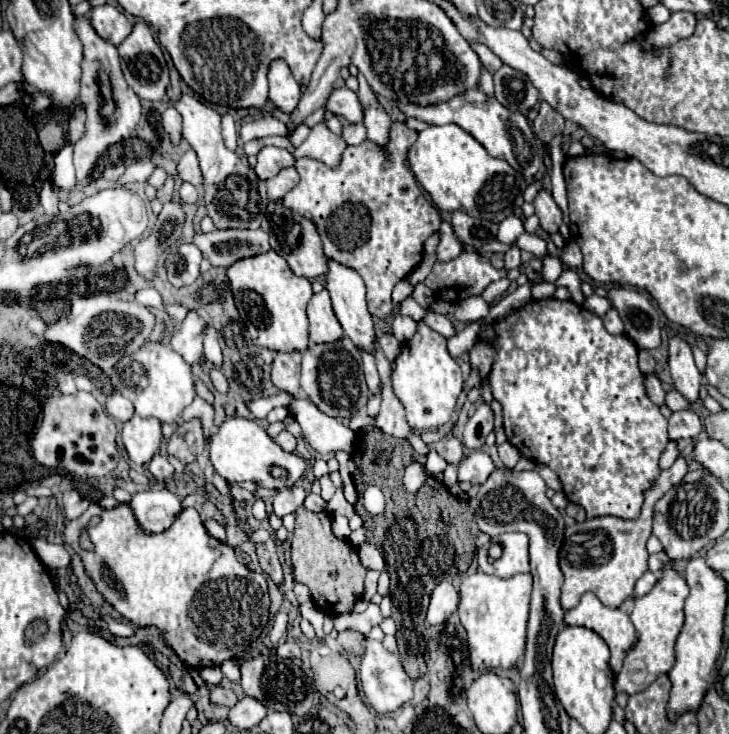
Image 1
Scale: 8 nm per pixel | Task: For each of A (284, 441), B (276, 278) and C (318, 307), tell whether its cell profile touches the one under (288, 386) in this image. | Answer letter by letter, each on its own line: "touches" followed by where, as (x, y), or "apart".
A: apart
B: touches (289, 352)
C: apart

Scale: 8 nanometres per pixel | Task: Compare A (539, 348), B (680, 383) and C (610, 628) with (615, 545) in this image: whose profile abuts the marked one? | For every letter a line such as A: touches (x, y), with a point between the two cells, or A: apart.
A: touches (639, 510)
B: apart
C: touches (597, 597)

